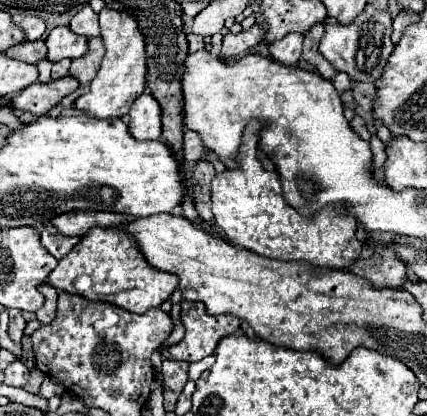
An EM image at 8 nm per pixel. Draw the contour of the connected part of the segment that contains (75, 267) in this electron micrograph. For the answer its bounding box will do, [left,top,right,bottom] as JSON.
[47,227,179,313]

